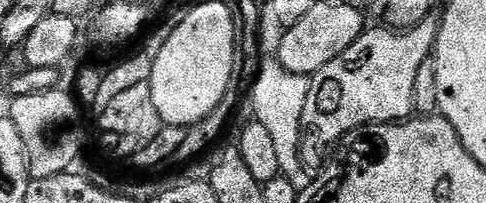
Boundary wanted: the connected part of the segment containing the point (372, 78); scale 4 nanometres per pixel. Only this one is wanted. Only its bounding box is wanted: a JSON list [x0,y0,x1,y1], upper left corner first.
[300,17,440,176]

